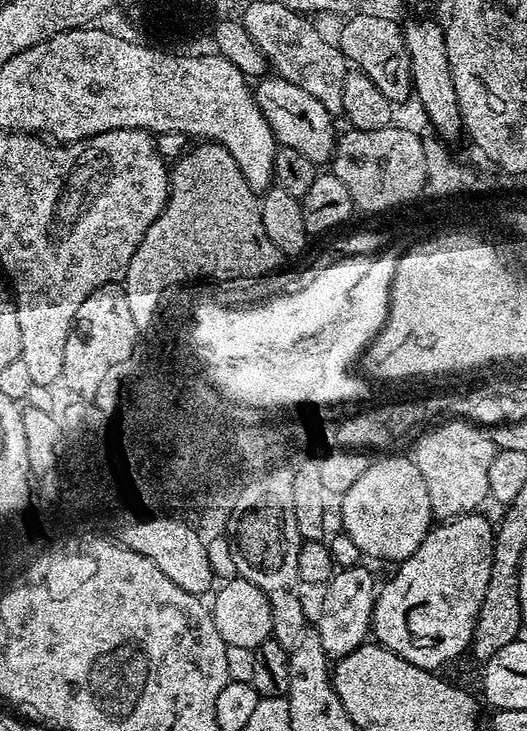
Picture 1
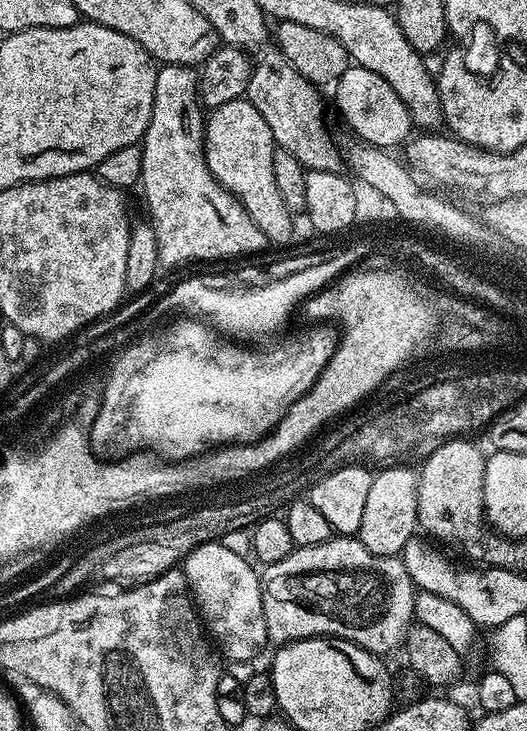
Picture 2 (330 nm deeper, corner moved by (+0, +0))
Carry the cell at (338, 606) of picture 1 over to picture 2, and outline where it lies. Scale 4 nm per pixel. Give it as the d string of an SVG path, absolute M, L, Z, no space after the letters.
M397 466L385 468L373 475L358 538L374 554L400 556L404 550L404 543L413 539L414 529L417 527L415 507L418 476L415 471L411 472L412 470L408 466Z

